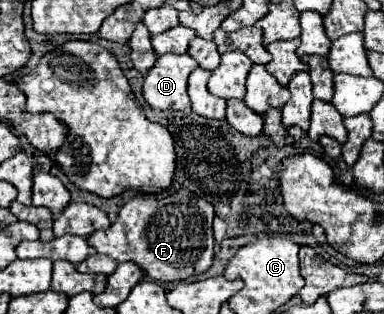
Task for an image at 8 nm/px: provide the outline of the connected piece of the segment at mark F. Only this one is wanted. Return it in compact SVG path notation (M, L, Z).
M179 189L167 197L161 197L161 199L133 197L121 207L117 221L109 229L95 231L89 235L87 241L91 247L95 247L97 253L91 255L89 259L85 259L83 263L79 263L77 271L111 275L119 263L133 261L155 281L181 281L181 279L187 279L191 275L199 275L203 271L207 271L213 263L213 245L215 245L213 229L211 229L213 217L215 217L213 205L189 189Z

